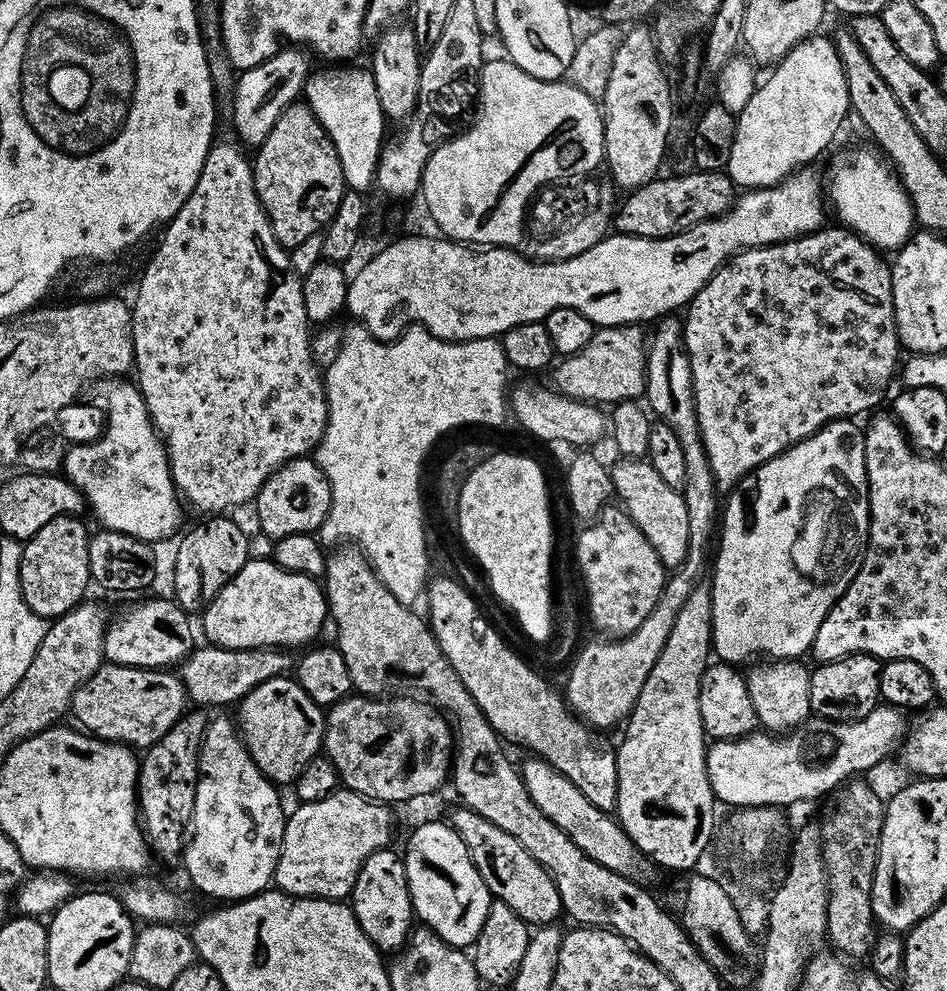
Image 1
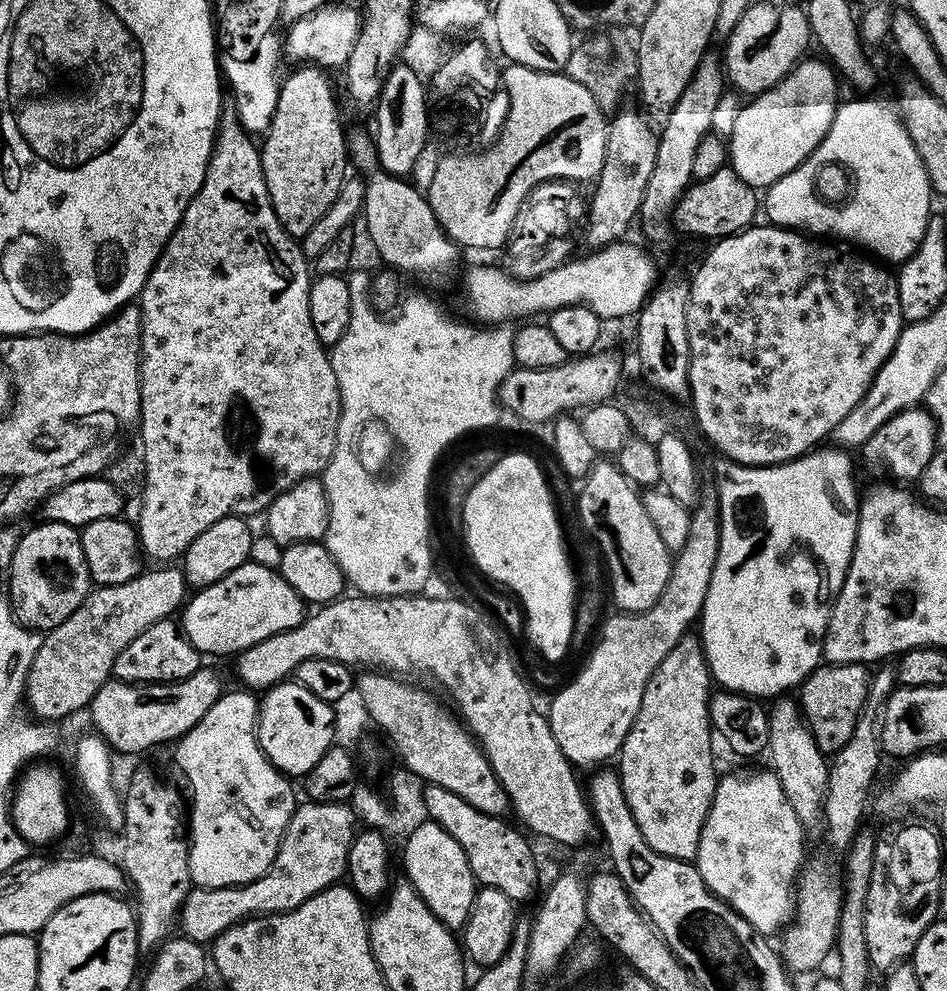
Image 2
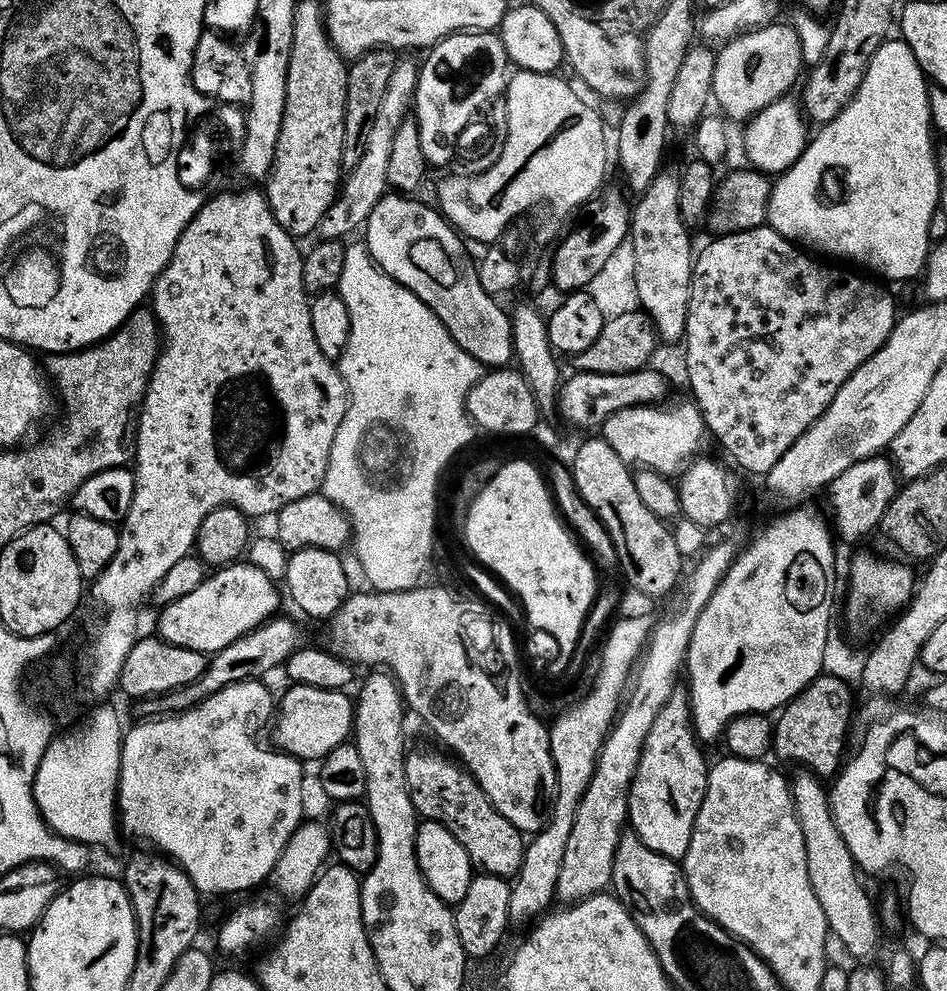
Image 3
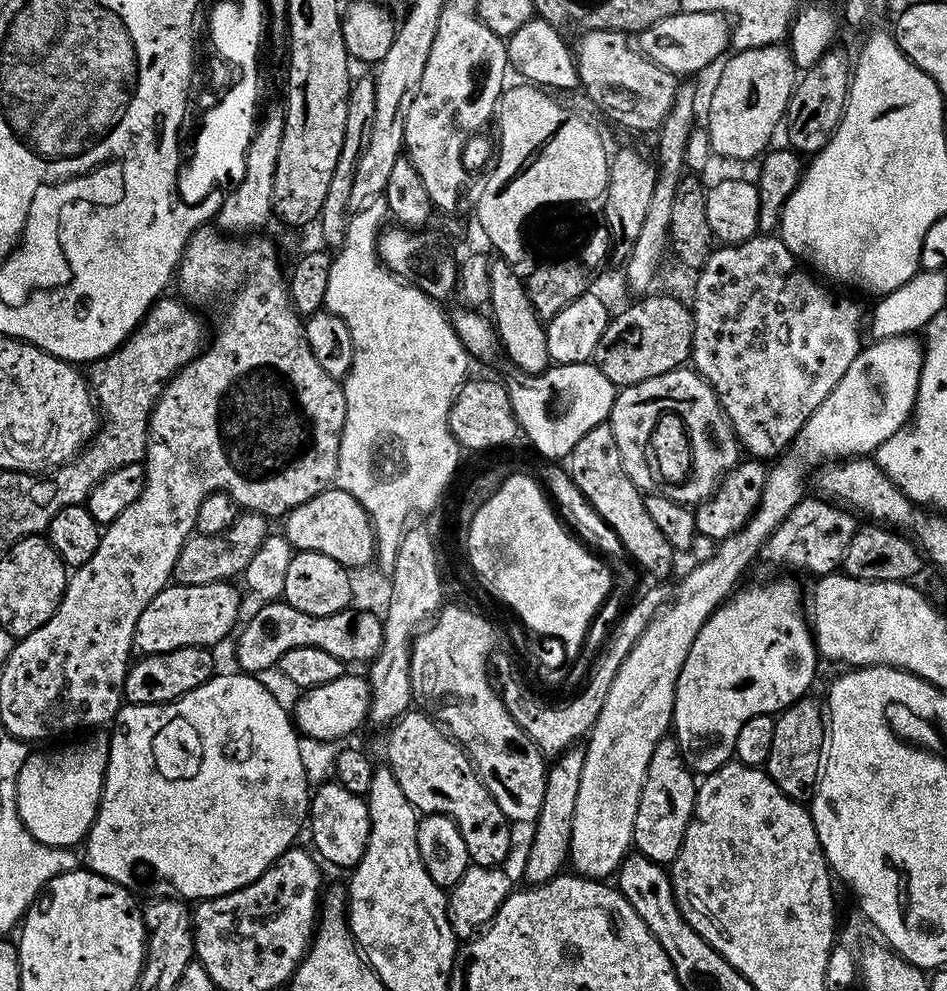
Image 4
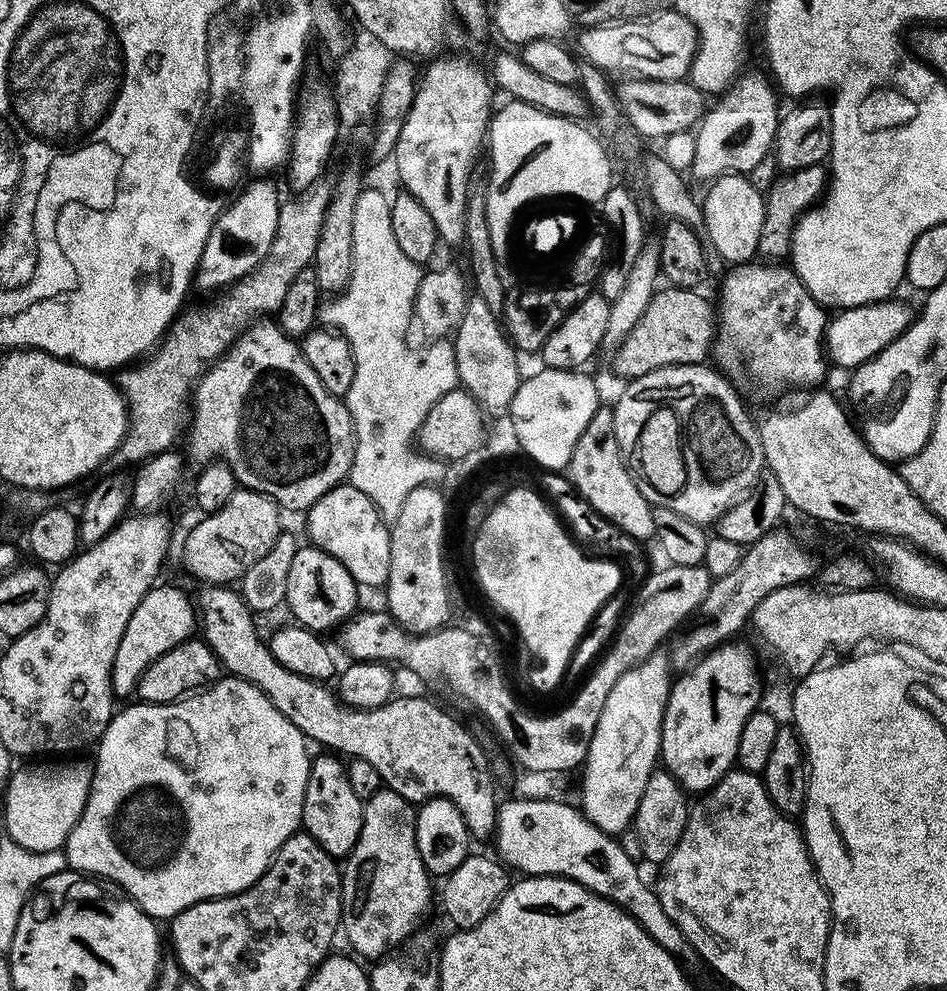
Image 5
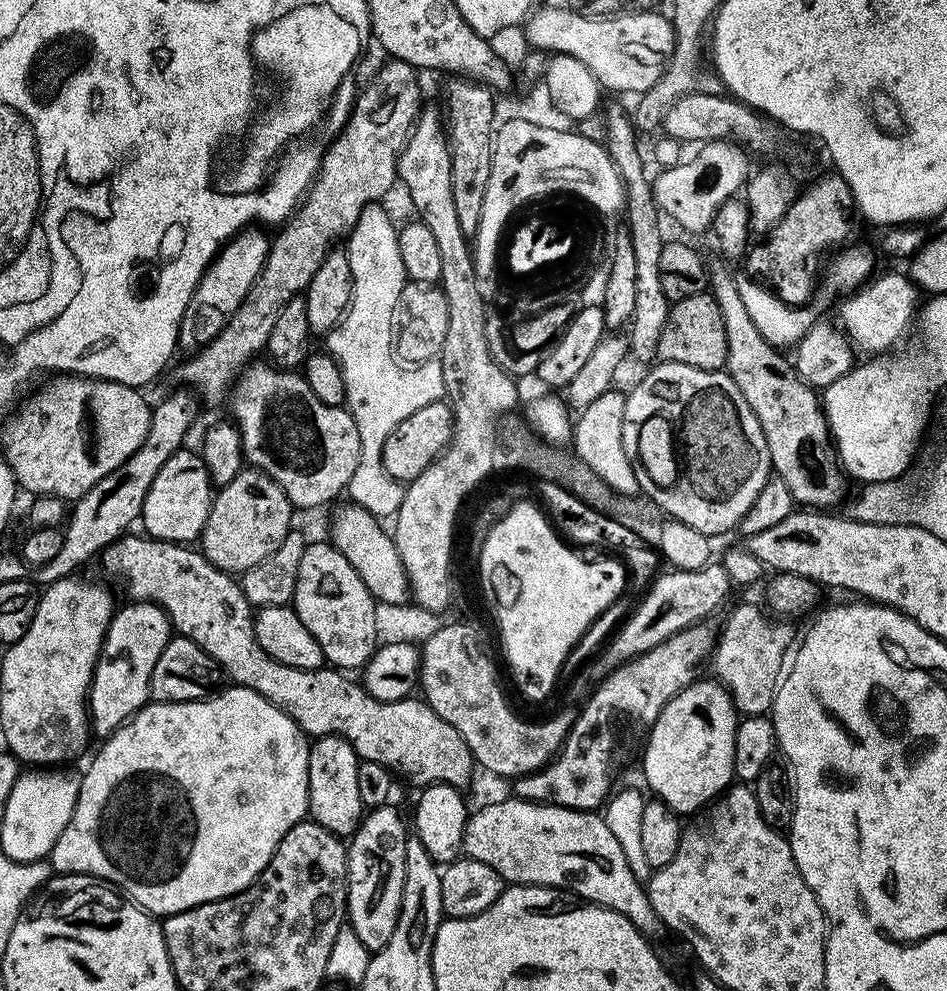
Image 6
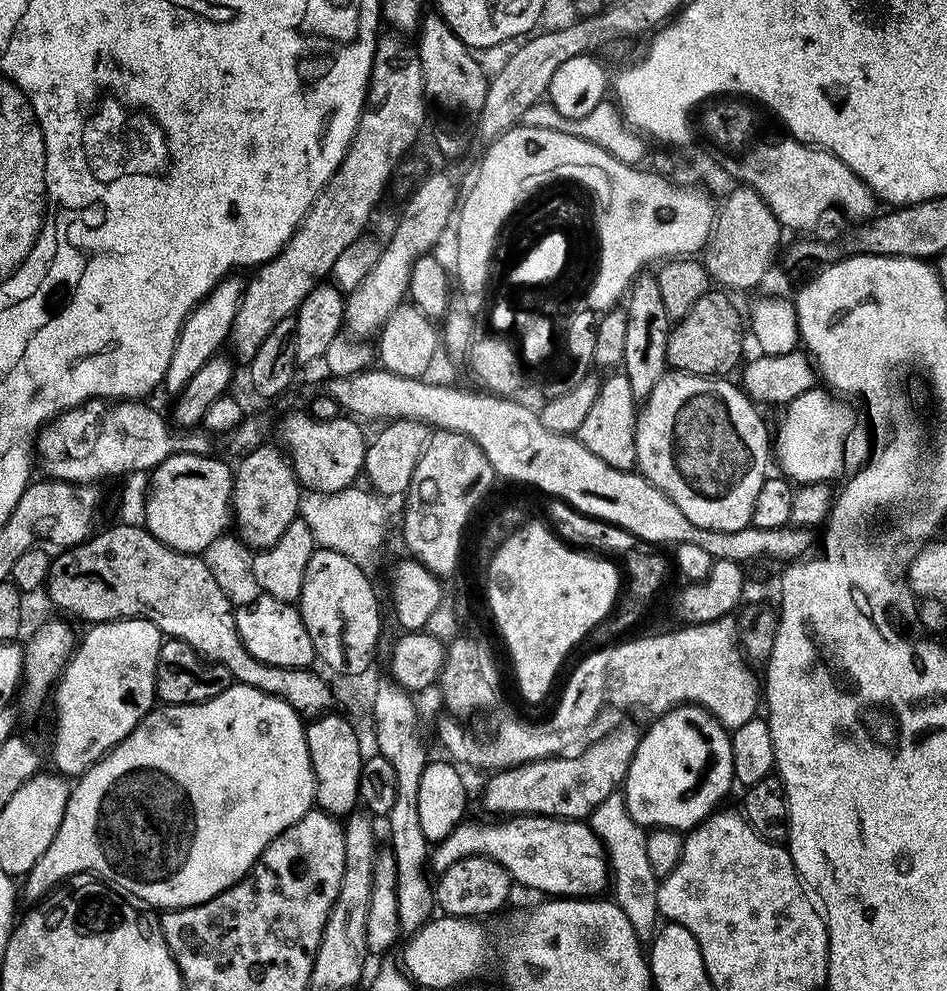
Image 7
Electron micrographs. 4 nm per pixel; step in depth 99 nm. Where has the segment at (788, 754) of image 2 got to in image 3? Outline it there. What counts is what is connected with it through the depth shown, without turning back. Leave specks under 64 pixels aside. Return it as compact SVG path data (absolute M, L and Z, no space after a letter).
M807 770L797 771L796 777L791 777L790 787L792 790L792 805L798 818L798 826L802 826L802 842L806 842L806 870L810 874L810 886L814 890L814 898L818 898L818 906L822 906L822 914L826 914L828 931L856 962L864 962L867 956L872 956L876 952L876 947L880 944L880 932L882 925L878 919L878 908L868 897L868 892L864 889L861 873L856 867L854 858L850 850L846 850L846 842L842 842L842 836L838 834L838 826L834 822L832 813L832 797L829 789L822 785L821 777Z

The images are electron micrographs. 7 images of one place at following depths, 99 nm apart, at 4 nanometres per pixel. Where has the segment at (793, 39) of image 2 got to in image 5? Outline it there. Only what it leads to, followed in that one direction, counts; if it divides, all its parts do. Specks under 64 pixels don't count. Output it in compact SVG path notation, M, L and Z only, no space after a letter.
M746 72L737 75L721 95L725 96L705 111L704 119L698 125L698 143L690 172L704 182L714 181L728 173L752 174L773 151L778 119L777 89L771 79L763 80L752 72Z

